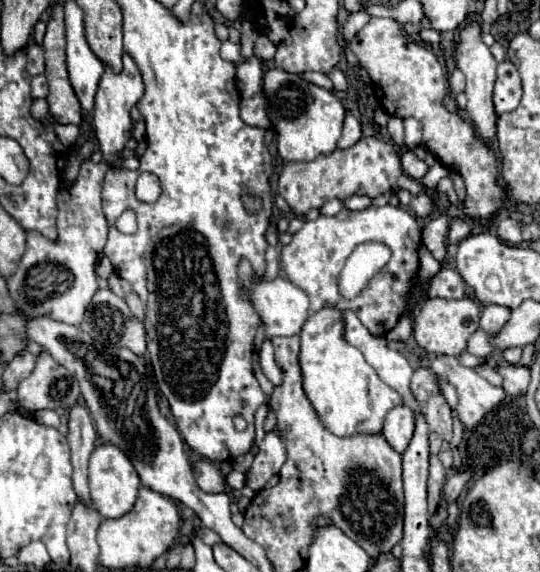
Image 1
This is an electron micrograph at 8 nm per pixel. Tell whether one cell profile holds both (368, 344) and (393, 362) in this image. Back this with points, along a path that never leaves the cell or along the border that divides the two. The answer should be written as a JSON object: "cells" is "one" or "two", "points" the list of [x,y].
{"cells":"one","points":[[381,353]]}

